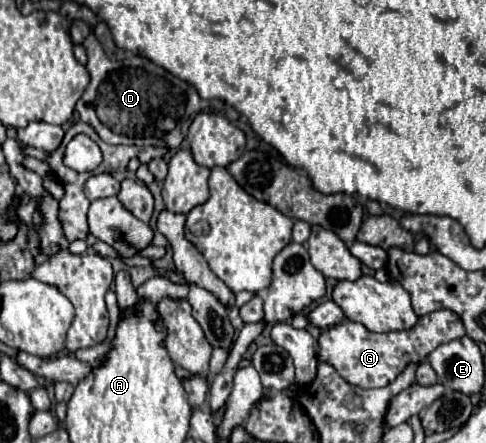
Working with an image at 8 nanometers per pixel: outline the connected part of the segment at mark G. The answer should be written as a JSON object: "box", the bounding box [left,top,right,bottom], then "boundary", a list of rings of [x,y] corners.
{"box":[319,310,465,388],"boundary":[[[435,310],[427,316],[419,316],[417,324],[407,332],[369,332],[359,322],[341,322],[333,328],[327,328],[319,336],[319,360],[329,362],[335,366],[335,370],[349,382],[361,388],[381,388],[393,382],[407,364],[411,362],[423,362],[429,352],[433,352],[437,346],[457,340],[465,336],[463,322],[459,316],[451,310]]]}

